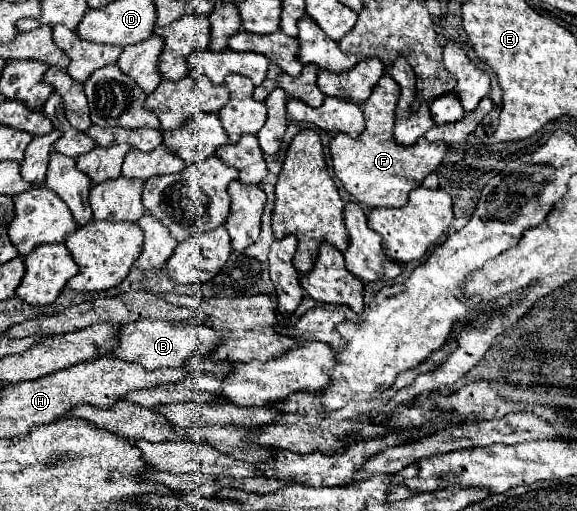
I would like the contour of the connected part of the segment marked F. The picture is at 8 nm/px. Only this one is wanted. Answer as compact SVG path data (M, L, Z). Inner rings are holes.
M382 75L372 95L364 101L366 113L366 133L356 139L350 135L336 135L330 141L330 155L334 161L334 173L342 181L344 189L354 195L356 201L368 207L402 207L408 201L408 193L420 187L424 177L430 175L448 153L444 143L428 143L418 139L416 145L398 145L394 141L394 121L396 103L400 97L400 87L390 75Z

